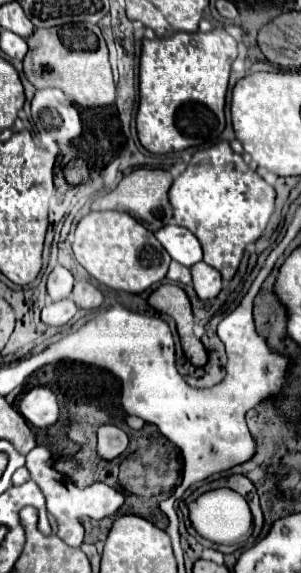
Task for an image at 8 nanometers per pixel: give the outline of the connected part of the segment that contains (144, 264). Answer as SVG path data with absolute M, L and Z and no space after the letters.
M126 212L86 214L76 226L72 250L76 260L100 284L106 284L112 290L124 290L132 294L144 292L152 284L164 280L172 262L170 254L162 248L156 236Z

